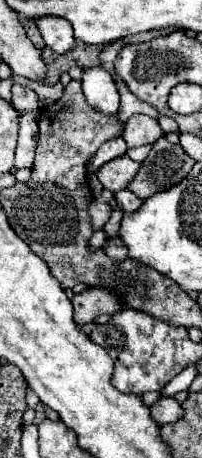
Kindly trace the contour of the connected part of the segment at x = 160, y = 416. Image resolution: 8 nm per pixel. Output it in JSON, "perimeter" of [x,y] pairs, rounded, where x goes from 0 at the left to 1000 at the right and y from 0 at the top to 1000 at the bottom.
{"perimeter":[[[792,869],[743,886],[743,904],[752,904],[752,917],[802,930],[802,926],[842,926],[861,917],[891,917],[901,886],[861,869]]]}

